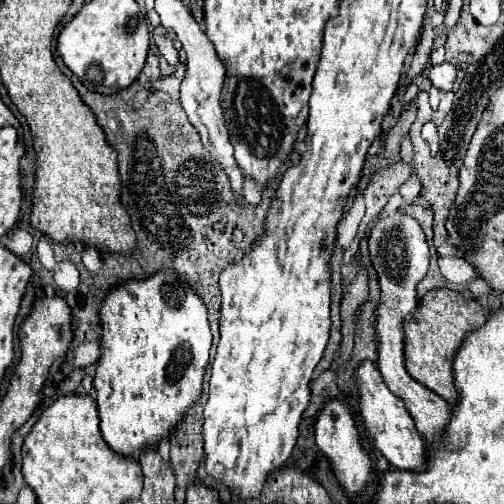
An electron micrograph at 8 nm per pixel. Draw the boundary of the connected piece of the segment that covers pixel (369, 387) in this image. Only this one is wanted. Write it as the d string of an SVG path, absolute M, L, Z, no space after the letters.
M364 361L358 365L354 371L354 381L358 385L358 395L360 395L360 415L364 419L364 427L368 433L368 439L372 445L390 461L390 465L406 471L420 471L426 467L426 443L416 431L414 419L406 411L402 399L392 395L392 391L386 387L382 377L378 375L378 369L372 361Z

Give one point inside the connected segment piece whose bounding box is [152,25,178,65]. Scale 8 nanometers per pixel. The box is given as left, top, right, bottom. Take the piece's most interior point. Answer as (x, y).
(163, 42)

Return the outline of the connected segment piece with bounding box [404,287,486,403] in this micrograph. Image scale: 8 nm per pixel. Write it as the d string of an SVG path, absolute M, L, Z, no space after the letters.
M448 287L430 289L404 321L404 365L406 371L422 385L438 393L448 403L454 403L456 387L452 377L452 359L466 333L482 327L486 313L474 299L464 297Z

